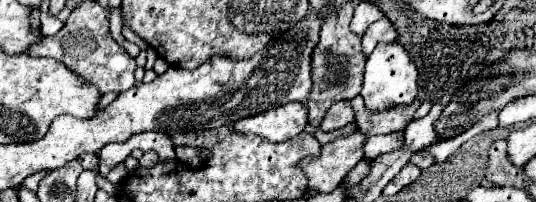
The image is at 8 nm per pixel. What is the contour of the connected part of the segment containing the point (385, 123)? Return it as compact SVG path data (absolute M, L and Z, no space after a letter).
M360 96L348 100L352 110L354 110L354 118L356 118L356 126L364 132L364 134L390 134L396 130L404 130L408 126L408 122L414 118L420 102L414 100L410 106L396 106L392 110L384 110L384 112L368 112L364 108L364 100Z

